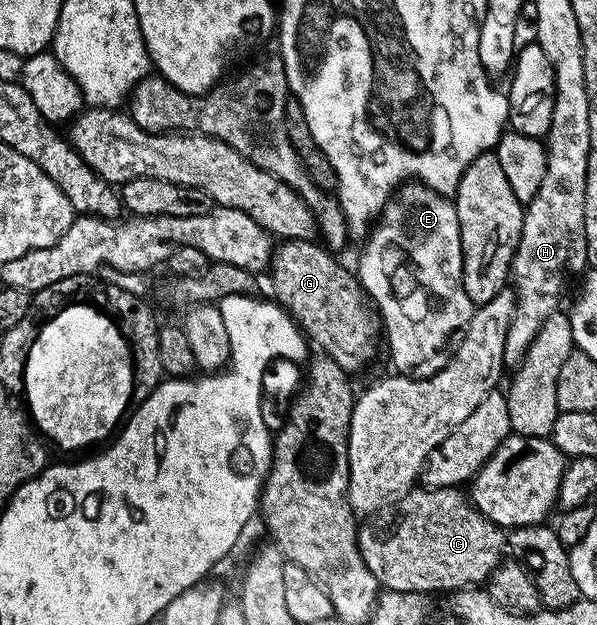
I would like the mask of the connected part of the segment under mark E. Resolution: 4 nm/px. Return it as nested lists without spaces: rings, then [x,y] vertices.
[[[402,183],[380,212],[378,222],[369,230],[366,242],[368,244],[360,255],[358,278],[360,286],[371,297],[381,315],[388,355],[396,366],[393,368],[409,379],[428,379],[444,367],[446,359],[440,356],[440,350],[456,330],[457,334],[468,326],[474,310],[470,297],[466,297],[462,277],[462,241],[455,202],[449,196],[430,189],[426,183]]]

